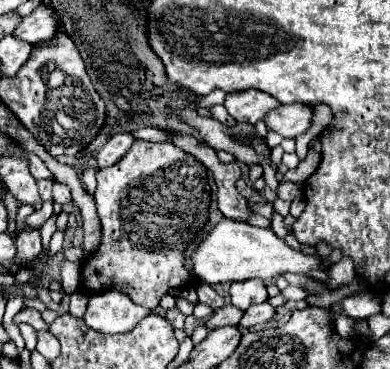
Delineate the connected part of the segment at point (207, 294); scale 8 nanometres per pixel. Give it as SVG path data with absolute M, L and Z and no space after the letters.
M199 284L195 290L199 294L199 302L205 302L207 306L215 306L215 310L225 306L225 300L209 284Z

